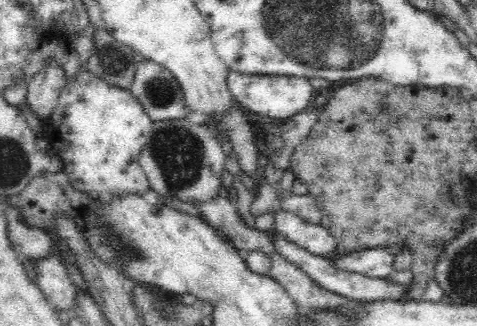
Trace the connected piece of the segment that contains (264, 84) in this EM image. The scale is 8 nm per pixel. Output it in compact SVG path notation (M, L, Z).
M232 70L228 73L227 85L232 96L241 107L250 110L258 115L266 115L273 119L287 120L289 117L302 112L308 102L312 100L317 92L310 85L307 78L288 77L276 75L256 75L242 74Z

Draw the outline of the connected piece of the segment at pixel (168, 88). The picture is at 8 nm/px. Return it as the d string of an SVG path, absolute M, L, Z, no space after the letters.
M138 59L129 91L153 121L186 119L192 114L192 109L184 105L184 93L176 77L150 59Z

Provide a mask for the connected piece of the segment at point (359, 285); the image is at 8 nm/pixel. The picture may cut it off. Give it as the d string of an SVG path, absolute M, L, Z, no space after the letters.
M280 233L271 236L271 240L273 240L277 253L280 253L285 260L296 264L301 270L304 270L304 273L308 274L308 277L313 282L316 282L316 285L322 286L326 290L331 290L332 293L344 296L345 298L350 298L352 301L402 300L407 294L408 288L410 288L408 284L398 284L398 282L387 280L387 278L368 278L360 274L342 271L334 267L332 258L326 259L324 257L315 256L315 254L310 254L310 252L307 252L304 248L300 248L296 246L296 244L288 241L286 236L280 235Z

